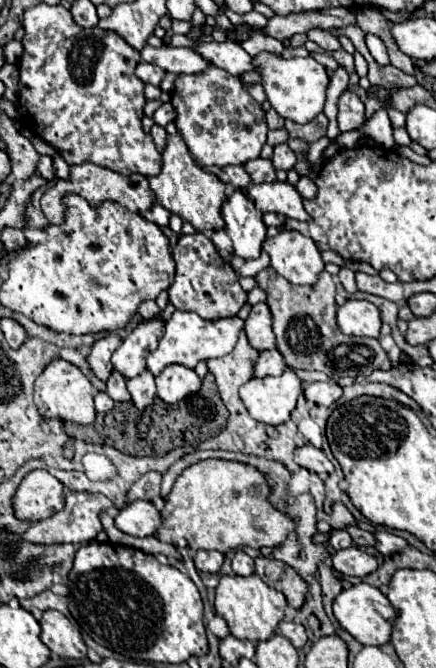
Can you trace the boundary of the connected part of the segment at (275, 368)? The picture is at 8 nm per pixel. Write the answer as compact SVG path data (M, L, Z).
M276 348L260 352L258 360L254 362L254 376L264 378L264 376L280 376L286 370L286 364Z

